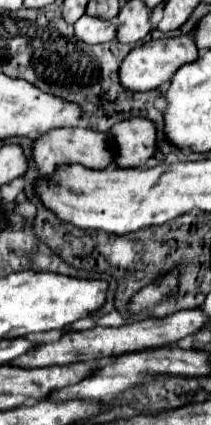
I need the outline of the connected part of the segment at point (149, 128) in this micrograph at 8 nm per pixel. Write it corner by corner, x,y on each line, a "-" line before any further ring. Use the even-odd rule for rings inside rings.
126,119
110,131
120,167
142,167
156,153
156,125
150,119

